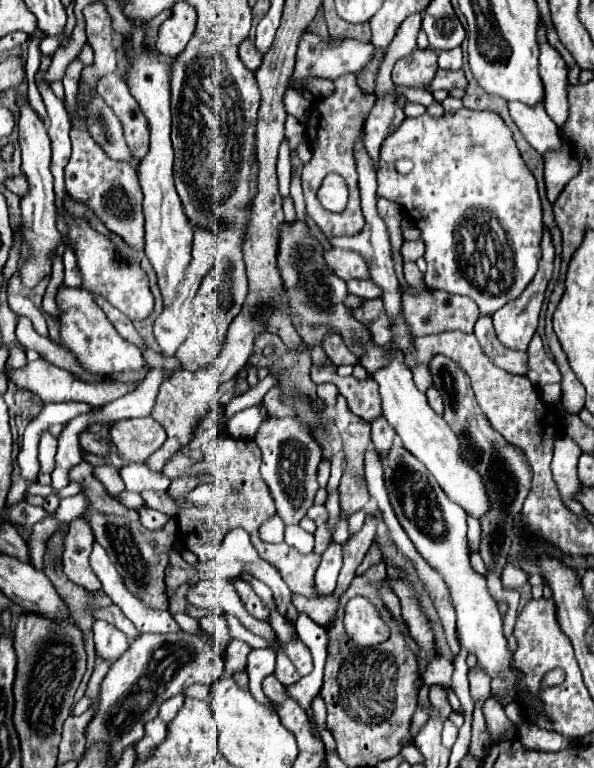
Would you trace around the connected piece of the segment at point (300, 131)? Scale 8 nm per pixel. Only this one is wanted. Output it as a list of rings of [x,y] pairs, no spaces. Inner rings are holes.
[[[288,116],[288,120],[286,120],[286,138],[290,140],[290,150],[292,152],[294,152],[296,142],[306,140],[306,130],[304,130],[304,126],[300,126],[300,122],[294,116]]]

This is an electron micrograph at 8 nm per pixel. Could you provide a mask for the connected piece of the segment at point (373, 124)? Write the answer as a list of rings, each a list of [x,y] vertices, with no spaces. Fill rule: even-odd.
[[[394,96],[378,98],[374,110],[364,124],[364,150],[374,162],[374,170],[380,168],[380,148],[388,134],[392,134],[402,123],[403,109],[394,106]]]

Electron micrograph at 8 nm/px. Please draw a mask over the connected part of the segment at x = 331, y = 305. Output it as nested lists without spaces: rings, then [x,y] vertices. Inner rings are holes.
[[[296,220],[292,224],[282,222],[276,266],[282,276],[290,314],[308,324],[324,324],[324,326],[336,330],[336,334],[340,334],[344,338],[344,344],[360,360],[366,354],[366,346],[374,344],[370,324],[356,320],[352,314],[352,308],[346,306],[346,296],[348,296],[346,282],[328,268],[328,264],[324,260],[324,246],[310,232],[310,226],[306,222],[302,222],[302,220]]]

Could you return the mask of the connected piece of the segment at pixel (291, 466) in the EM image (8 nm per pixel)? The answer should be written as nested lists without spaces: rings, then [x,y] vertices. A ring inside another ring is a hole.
[[[274,416],[262,422],[262,426],[258,428],[254,436],[254,442],[262,450],[260,472],[272,492],[276,514],[282,518],[286,526],[298,524],[304,518],[306,510],[312,506],[316,490],[318,490],[316,468],[322,460],[320,446],[314,442],[308,428],[296,422],[296,418],[274,418]]]

